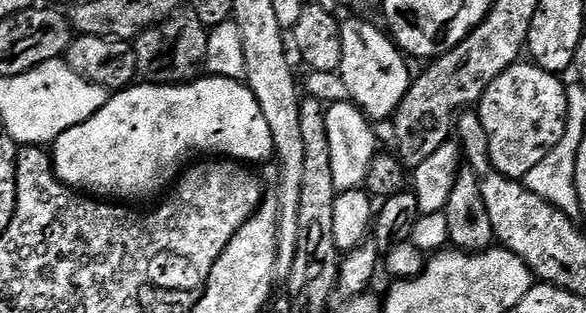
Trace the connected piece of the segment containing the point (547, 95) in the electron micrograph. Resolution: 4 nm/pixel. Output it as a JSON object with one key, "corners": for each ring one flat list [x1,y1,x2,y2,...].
{"corners":[[520,61,505,69,479,98,477,113,481,117,481,125,485,125,485,137,489,137,489,157,495,168,505,173,505,177,522,181,529,169,538,165,550,153,553,145,561,141,567,120,567,87,559,79,562,78,558,74,536,67,534,62]]}

